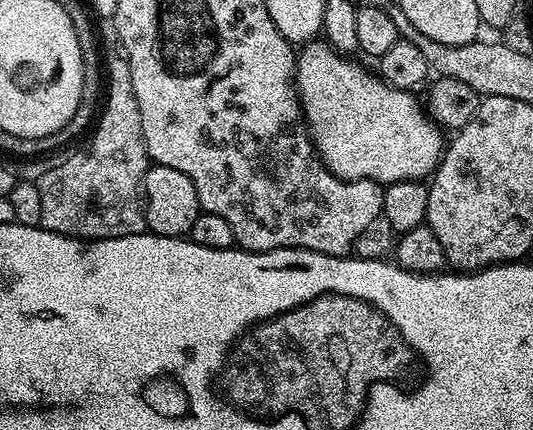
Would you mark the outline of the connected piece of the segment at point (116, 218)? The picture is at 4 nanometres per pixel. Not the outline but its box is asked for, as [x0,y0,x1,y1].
[37,56,149,240]

